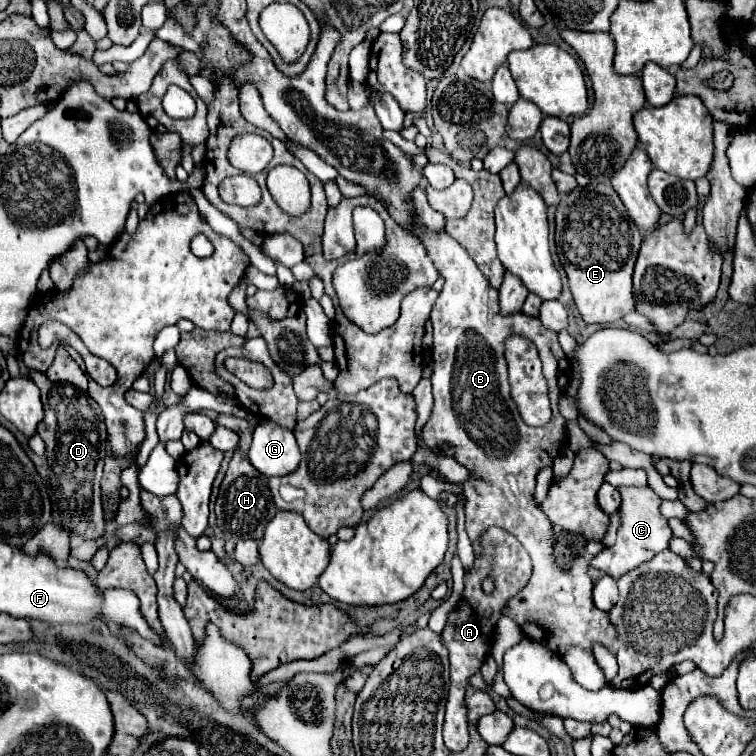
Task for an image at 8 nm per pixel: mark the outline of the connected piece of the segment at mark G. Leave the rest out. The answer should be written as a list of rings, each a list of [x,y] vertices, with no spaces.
[[[262,418],[254,430],[254,440],[248,456],[252,466],[256,466],[258,472],[266,476],[290,474],[300,464],[300,448],[294,432],[270,418]]]

